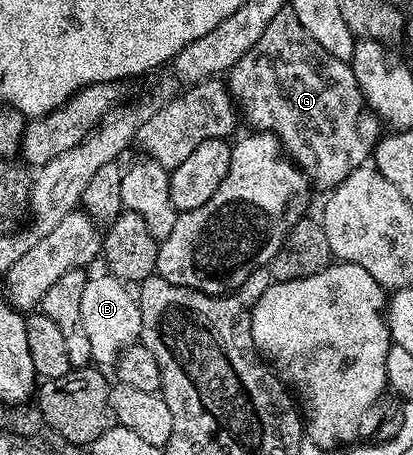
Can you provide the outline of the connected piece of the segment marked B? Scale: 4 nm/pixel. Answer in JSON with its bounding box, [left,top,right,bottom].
[80,273,142,368]

